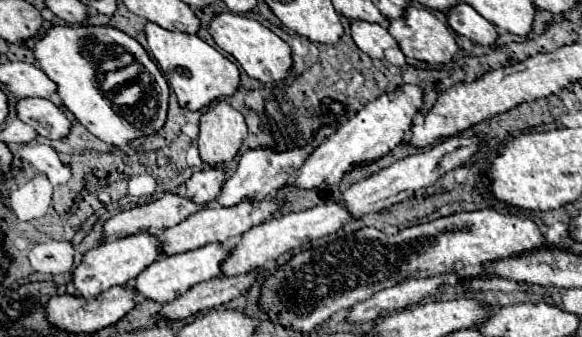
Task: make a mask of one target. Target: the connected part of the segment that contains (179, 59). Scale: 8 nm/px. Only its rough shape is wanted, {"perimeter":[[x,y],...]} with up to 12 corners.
{"perimeter":[[144,33],[182,107],[228,97],[238,67],[198,35]]}

